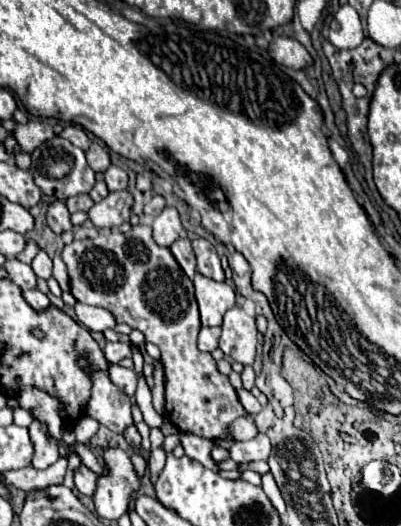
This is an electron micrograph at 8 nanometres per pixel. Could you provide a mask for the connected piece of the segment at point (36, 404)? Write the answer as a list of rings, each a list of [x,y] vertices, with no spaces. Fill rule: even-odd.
[[[24,387],[24,391],[20,391],[20,395],[16,397],[16,401],[18,401],[18,405],[22,409],[30,411],[34,419],[38,419],[42,425],[46,425],[48,435],[58,441],[60,455],[68,457],[68,445],[64,443],[64,439],[60,435],[62,419],[58,415],[58,403],[56,403],[56,399],[52,399],[44,391],[36,391],[36,387]]]

